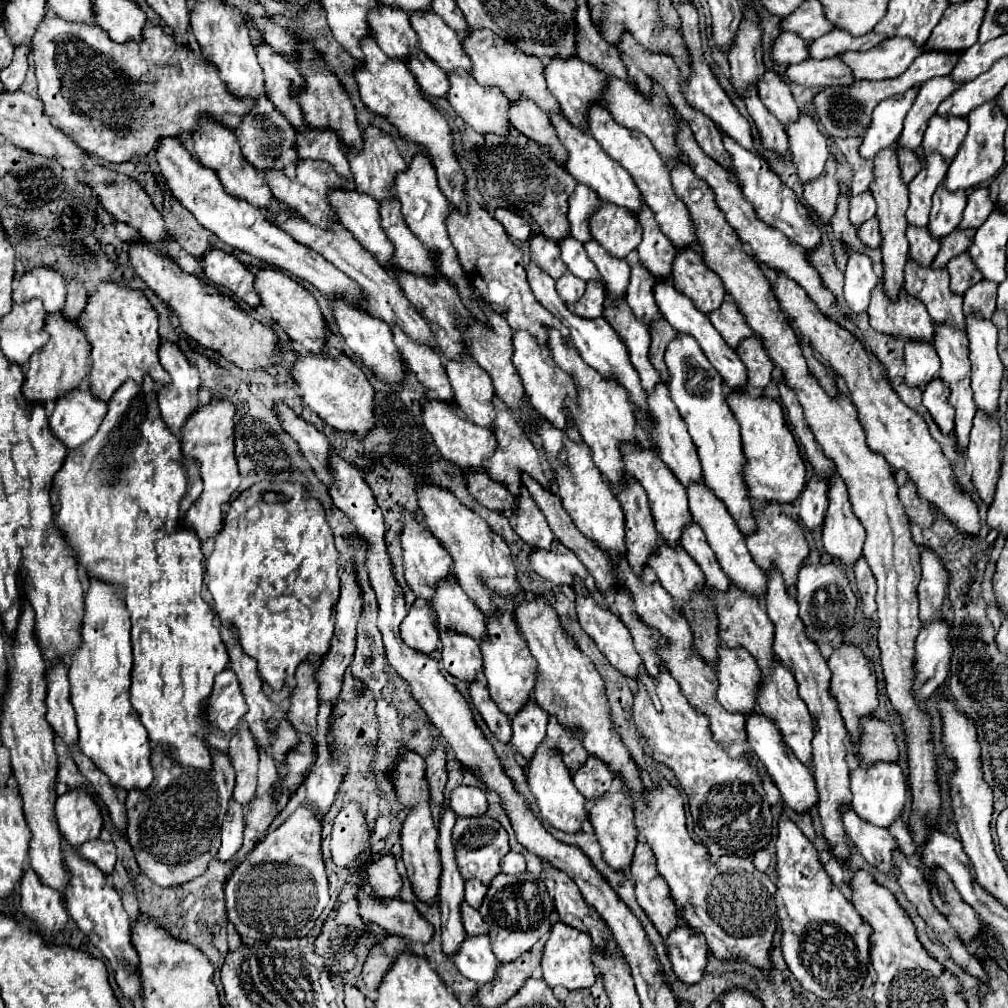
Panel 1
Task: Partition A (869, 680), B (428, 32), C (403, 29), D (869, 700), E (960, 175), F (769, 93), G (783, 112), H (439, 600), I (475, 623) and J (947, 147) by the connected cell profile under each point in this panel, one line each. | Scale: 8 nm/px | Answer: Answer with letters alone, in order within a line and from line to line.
A D
B
C
E
F G
H I
J

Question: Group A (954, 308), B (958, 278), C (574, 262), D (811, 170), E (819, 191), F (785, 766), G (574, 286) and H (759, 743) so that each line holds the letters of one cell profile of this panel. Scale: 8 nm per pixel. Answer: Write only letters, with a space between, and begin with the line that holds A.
A
B
C
D
E
F H
G

